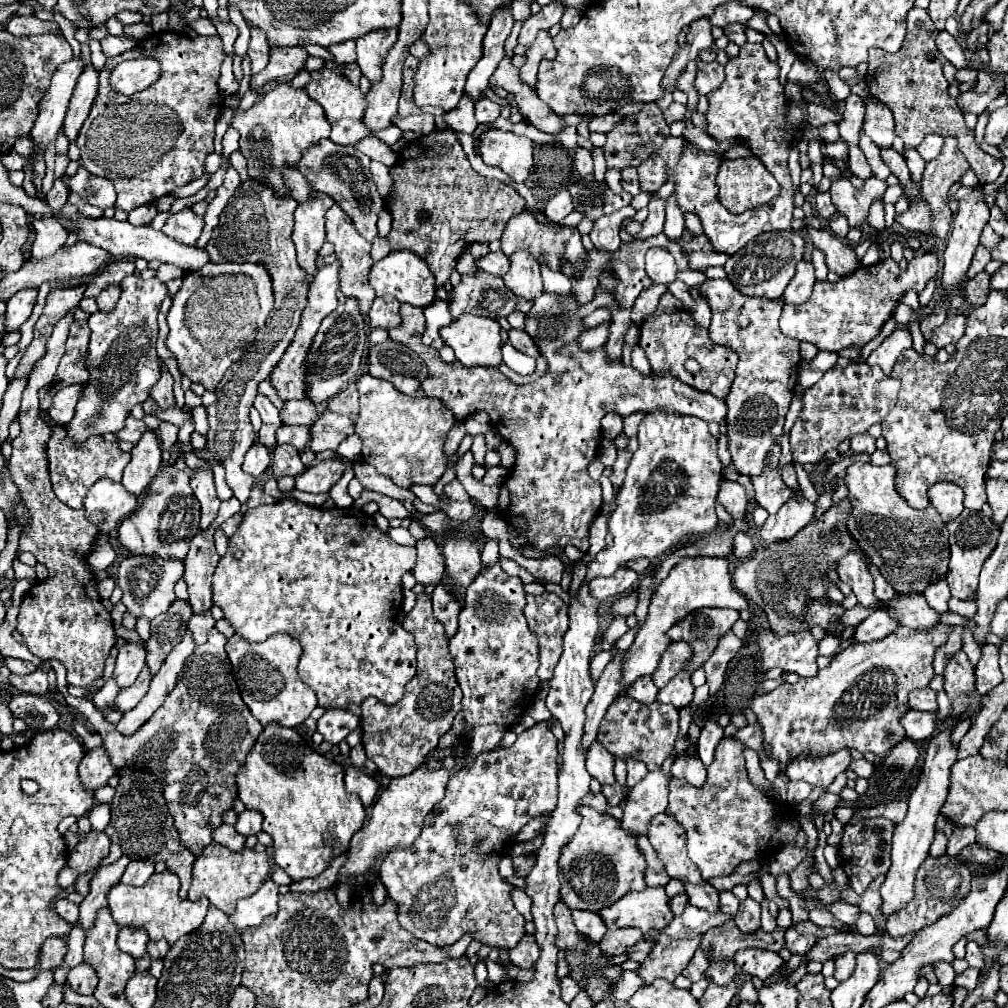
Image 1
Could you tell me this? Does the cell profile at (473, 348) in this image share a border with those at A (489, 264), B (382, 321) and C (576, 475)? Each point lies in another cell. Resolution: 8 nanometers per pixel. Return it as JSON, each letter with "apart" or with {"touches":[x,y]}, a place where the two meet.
{"A":"apart","B":"apart","C":{"touches":[475,366]}}

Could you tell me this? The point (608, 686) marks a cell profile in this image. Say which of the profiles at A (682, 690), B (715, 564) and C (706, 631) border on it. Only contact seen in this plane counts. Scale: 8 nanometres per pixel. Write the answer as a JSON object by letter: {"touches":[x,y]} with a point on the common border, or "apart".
{"A":"apart","B":{"touches":[621,673]},"C":"apart"}

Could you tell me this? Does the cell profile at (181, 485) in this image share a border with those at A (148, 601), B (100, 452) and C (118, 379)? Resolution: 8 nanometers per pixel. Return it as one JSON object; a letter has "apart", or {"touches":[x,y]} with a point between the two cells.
{"A":{"touches":[157,555]},"B":"apart","C":"apart"}

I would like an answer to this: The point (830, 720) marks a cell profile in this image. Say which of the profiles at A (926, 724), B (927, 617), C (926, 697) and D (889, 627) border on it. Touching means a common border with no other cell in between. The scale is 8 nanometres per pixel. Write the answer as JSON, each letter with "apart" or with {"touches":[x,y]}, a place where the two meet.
{"A":{"touches":[902,724]},"B":{"touches":[918,630]},"C":{"touches":[911,691]},"D":{"touches":[878,639]}}

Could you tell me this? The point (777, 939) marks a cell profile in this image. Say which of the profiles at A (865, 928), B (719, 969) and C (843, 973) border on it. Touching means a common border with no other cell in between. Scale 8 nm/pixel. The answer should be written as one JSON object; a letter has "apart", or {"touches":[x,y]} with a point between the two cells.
{"A":"apart","B":{"touches":[721,959]},"C":"apart"}

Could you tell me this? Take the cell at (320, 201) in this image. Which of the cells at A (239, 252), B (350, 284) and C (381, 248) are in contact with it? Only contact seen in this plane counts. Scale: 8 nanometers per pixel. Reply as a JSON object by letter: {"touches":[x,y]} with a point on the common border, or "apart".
{"A":{"touches":[294,247]},"B":{"touches":[324,220]},"C":"apart"}

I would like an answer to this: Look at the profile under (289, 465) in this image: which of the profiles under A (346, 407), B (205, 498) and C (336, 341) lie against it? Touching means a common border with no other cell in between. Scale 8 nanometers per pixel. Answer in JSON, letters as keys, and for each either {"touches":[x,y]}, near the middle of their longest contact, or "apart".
{"A":"apart","B":"apart","C":"apart"}

